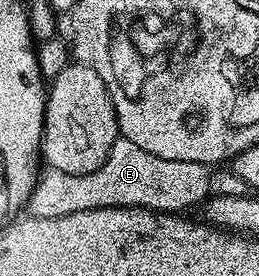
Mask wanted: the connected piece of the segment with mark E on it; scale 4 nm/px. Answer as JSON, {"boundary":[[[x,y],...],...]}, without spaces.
{"boundary":[[[122,136],[116,138],[105,163],[89,173],[65,173],[44,167],[27,204],[32,217],[51,219],[97,207],[137,207],[159,213],[182,213],[210,197],[210,167],[199,161],[166,160],[145,152]]]}

